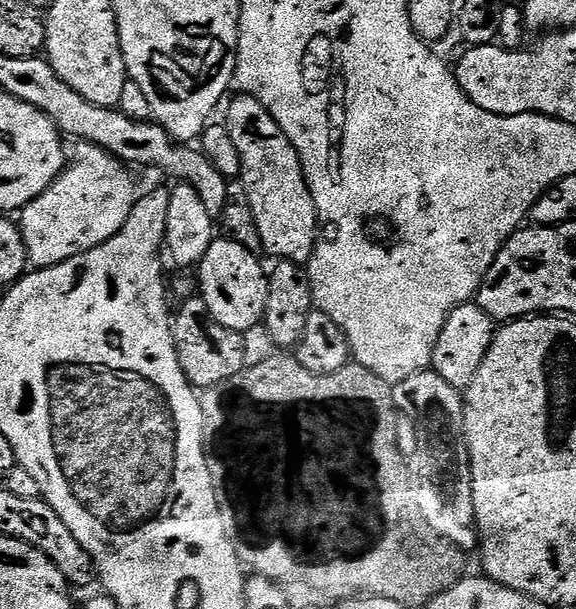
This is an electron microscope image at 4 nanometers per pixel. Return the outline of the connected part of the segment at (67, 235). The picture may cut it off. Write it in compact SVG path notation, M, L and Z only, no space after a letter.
M82 141L70 148L69 162L64 166L62 173L37 197L30 205L23 208L18 216L19 231L23 234L25 249L27 250L27 262L32 268L52 267L58 263L69 261L105 241L109 241L129 221L129 213L135 208L137 190L131 180L128 164L123 163L115 155L110 155L105 149L101 149L92 143Z

